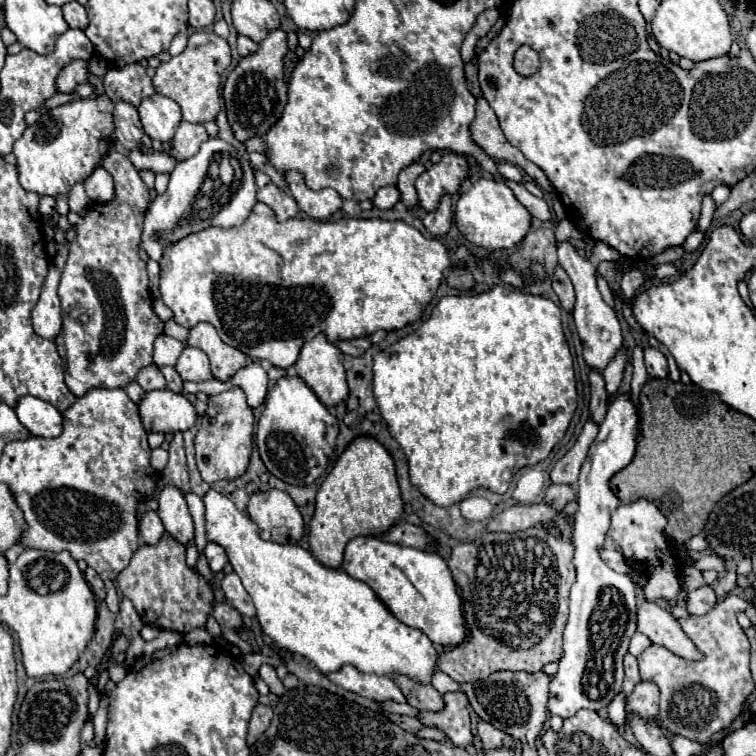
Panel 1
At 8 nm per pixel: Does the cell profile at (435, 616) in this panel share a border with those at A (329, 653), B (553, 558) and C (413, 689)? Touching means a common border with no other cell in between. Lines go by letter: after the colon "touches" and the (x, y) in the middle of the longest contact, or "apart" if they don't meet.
A: touches (389, 608)
B: touches (462, 607)
C: apart

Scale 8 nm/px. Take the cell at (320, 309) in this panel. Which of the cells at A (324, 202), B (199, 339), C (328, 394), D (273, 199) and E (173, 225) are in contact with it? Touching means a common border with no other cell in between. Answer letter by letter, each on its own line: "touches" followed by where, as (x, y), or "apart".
A: touches (315, 218)
B: touches (222, 338)
C: touches (313, 338)
D: touches (275, 213)
E: touches (207, 228)

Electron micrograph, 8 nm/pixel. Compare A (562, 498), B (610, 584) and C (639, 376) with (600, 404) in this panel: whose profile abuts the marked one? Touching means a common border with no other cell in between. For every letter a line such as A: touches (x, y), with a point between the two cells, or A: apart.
A: apart
B: touches (606, 412)
C: apart

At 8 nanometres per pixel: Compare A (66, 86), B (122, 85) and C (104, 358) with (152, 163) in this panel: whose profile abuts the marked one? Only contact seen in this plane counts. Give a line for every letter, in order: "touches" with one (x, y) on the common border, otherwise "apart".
A: apart
B: apart
C: touches (131, 163)

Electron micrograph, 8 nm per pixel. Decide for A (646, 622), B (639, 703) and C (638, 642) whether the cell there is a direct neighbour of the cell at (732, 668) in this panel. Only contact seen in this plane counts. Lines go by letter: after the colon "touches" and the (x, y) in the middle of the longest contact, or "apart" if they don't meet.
A: touches (692, 643)
B: touches (659, 697)
C: touches (645, 649)

